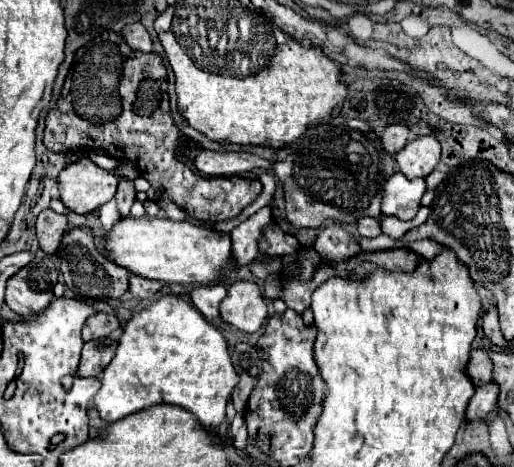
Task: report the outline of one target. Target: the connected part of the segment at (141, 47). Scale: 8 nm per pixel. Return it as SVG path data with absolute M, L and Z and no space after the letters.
M142 23L126 25L126 27L122 29L122 37L124 37L124 41L130 45L130 49L134 49L134 51L142 51L142 53L150 53L150 51L152 51L150 33L144 29Z

